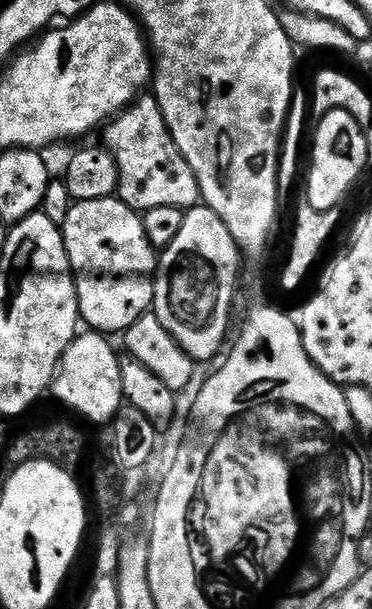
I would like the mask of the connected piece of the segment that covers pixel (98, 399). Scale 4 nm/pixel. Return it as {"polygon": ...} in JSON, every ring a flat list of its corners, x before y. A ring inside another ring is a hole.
{"polygon":[[80,331,59,361,53,383,53,393,65,407,103,426,110,425,125,404,121,386,121,356,115,353,114,346,107,340,110,339,102,332]]}

